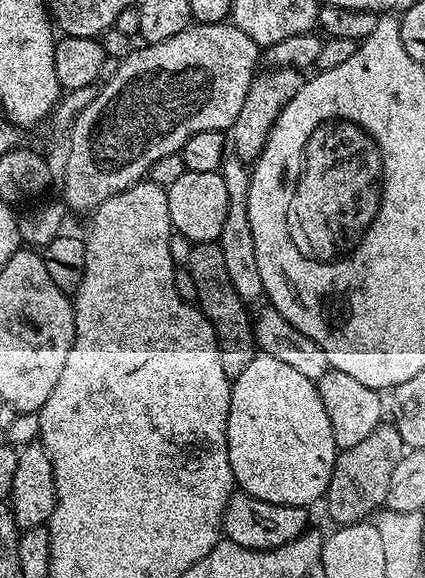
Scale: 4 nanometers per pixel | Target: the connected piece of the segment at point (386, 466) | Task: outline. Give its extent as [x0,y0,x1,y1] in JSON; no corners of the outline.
[324,424,405,527]

